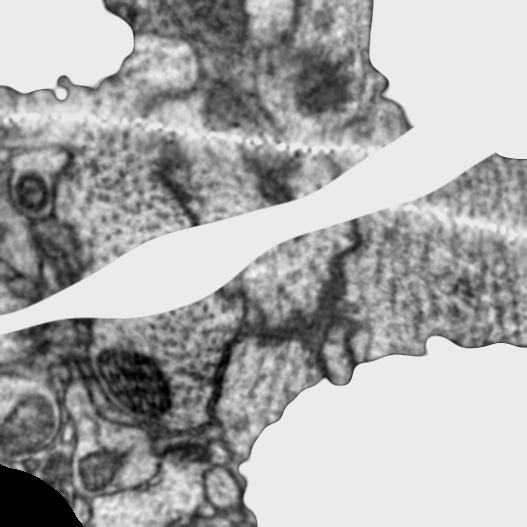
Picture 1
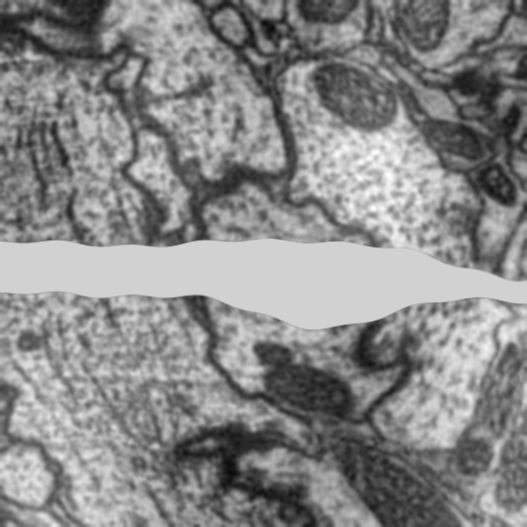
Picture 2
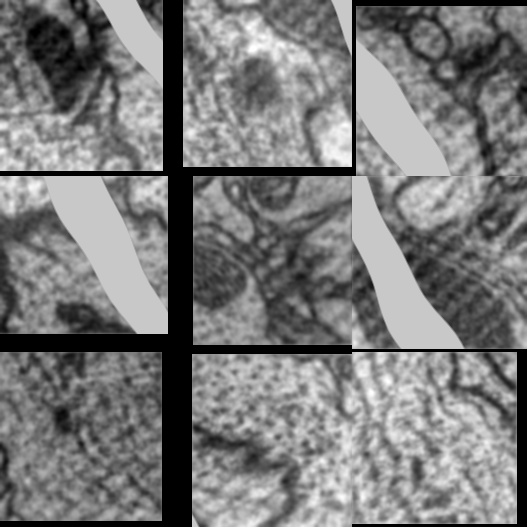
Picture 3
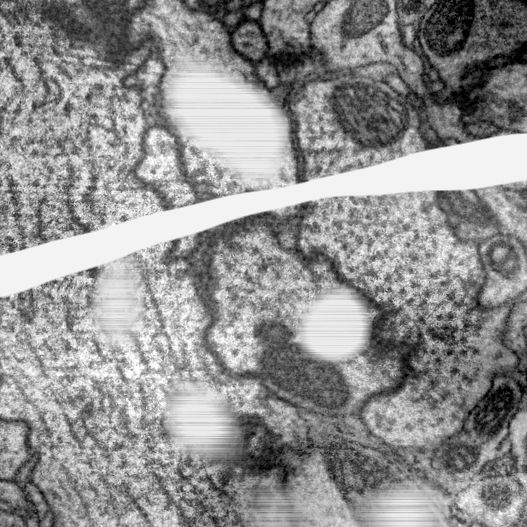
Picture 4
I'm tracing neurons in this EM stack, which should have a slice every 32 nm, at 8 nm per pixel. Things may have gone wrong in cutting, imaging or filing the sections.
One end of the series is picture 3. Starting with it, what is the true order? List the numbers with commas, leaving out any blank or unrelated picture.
3, 1, 4, 2

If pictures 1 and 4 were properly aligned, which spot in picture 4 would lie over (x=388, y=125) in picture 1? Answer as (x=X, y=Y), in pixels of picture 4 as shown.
(x=166, y=431)

